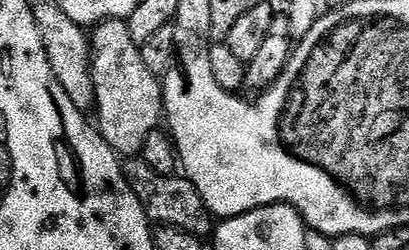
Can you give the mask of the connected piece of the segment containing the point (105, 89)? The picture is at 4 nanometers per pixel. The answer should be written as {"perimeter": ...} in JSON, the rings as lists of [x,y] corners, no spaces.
{"perimeter":[[[112,18],[98,22],[91,30],[91,65],[97,89],[96,125],[103,140],[119,156],[137,156],[144,151],[145,141],[153,137],[163,122],[163,86],[158,75],[143,64],[141,47],[131,40],[128,21]]]}

